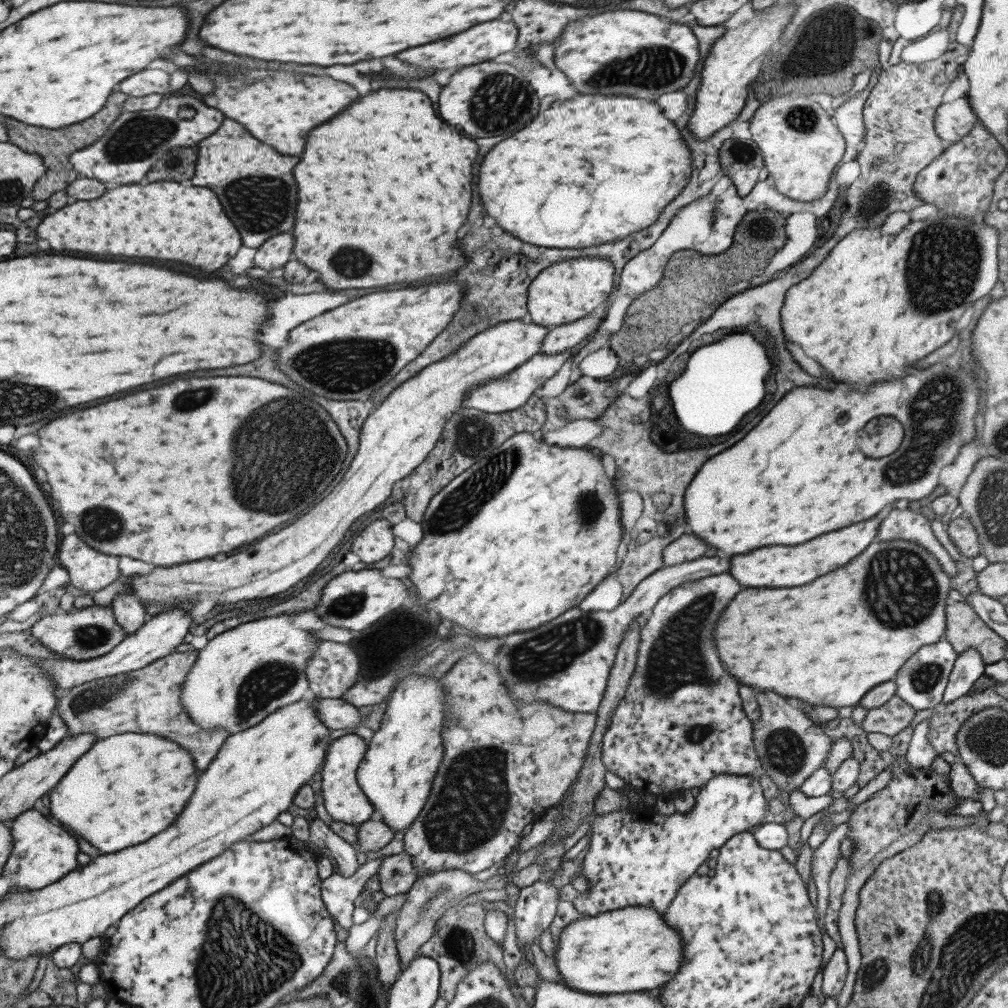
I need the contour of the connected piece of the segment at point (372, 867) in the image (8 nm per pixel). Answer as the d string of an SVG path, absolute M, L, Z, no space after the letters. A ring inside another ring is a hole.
M383 856L371 857L370 861L359 865L358 869L348 877L333 872L320 882L320 897L326 911L342 928L348 929L352 925L354 900L360 894L363 883L373 879L373 874L376 874L383 858Z

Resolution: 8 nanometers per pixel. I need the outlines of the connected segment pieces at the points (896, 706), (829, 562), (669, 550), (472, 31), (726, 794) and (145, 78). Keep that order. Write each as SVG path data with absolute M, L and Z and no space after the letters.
M895 695L882 706L867 709L860 729L865 733L879 733L892 738L911 724L915 714L915 710Z
M869 518L863 522L857 522L853 526L847 526L843 530L835 530L831 534L821 534L819 538L813 538L809 542L803 542L799 546L765 546L759 550L753 550L749 554L739 554L731 558L731 570L729 574L745 588L749 586L765 586L765 588L791 588L801 586L817 576L827 574L829 570L839 568L839 564L847 564L851 558L855 558L863 548L873 542L873 536L877 532L879 520Z
M686 533L678 536L673 542L667 543L662 550L662 566L681 564L701 557L707 546L698 536Z
M493 20L493 22L483 22L477 26L471 26L469 30L437 40L437 42L429 42L425 46L415 46L411 50L403 50L399 54L395 54L395 58L399 58L401 62L409 62L415 64L419 68L433 68L433 70L457 70L461 66L467 64L477 64L477 62L491 61L495 56L503 54L508 50L515 50L515 41L517 38L517 27L513 21L501 22L501 20Z
M718 774L699 789L687 814L660 815L653 809L645 812L639 808L593 814L580 870L588 889L571 901L573 908L589 917L631 906L650 906L664 913L677 889L695 874L709 851L737 833L753 832L768 812L768 803L757 778Z
M141 70L129 78L125 78L117 90L127 94L127 97L147 96L147 94L161 94L169 88L169 76L161 70Z

